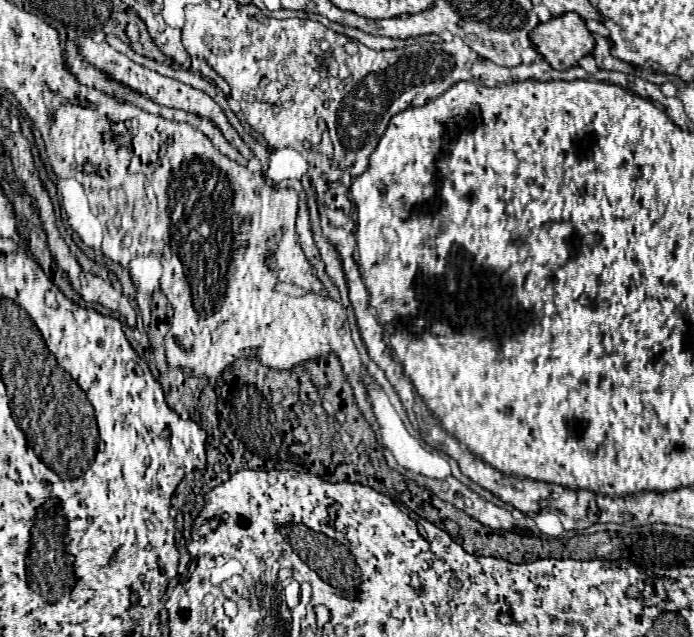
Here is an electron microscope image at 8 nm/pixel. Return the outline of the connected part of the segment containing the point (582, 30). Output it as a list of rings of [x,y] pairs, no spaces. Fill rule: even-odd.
[[[574,12],[538,24],[530,32],[530,42],[554,70],[576,66],[578,60],[588,56],[594,48],[592,34],[584,26],[584,20]]]

